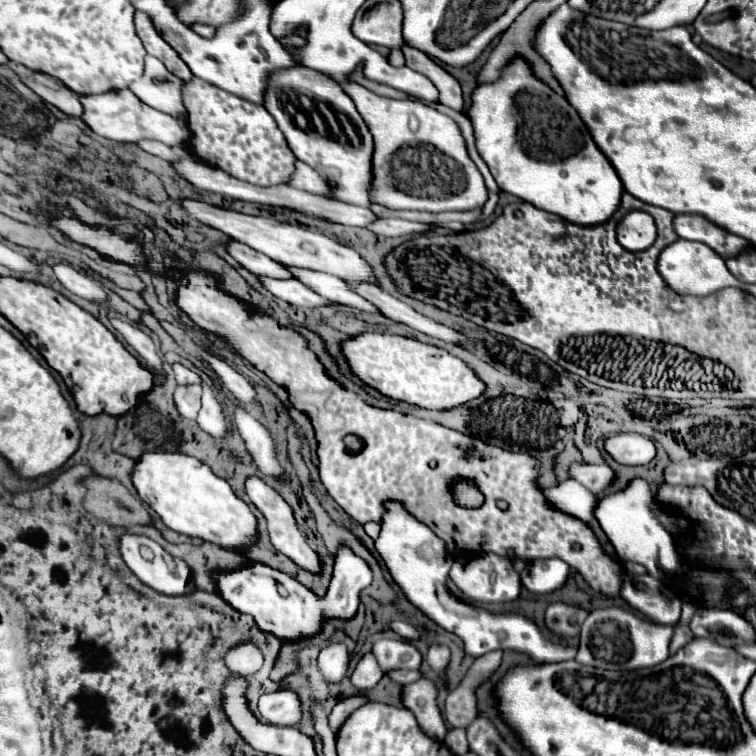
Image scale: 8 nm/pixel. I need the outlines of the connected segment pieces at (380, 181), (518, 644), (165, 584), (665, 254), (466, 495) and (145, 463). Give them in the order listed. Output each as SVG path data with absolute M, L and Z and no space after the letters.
M343 81L341 87L353 99L375 141L373 203L389 209L431 209L429 213L469 211L485 205L487 187L483 175L477 165L473 165L461 129L449 115L423 103L407 103L375 95L357 83Z
M385 501L385 517L381 521L381 533L375 547L405 597L443 629L459 635L469 655L481 657L493 649L515 649L531 655L535 663L557 663L577 655L577 645L563 645L545 639L537 623L525 615L493 613L451 595L447 589L447 579L455 561L453 555L445 549L445 541L441 541L427 525L421 525L421 521L417 521L411 513L405 513L405 505L399 501Z
M123 533L121 539L119 539L119 553L121 553L125 565L137 575L137 579L141 583L149 585L151 589L159 591L159 593L165 593L165 595L183 595L183 593L189 593L193 589L189 567L185 565L185 561L173 559L159 543L151 541L145 535Z
M677 239L669 247L665 247L657 261L657 271L665 279L665 283L677 293L677 295L693 295L693 297L707 297L713 295L725 287L743 287L733 273L729 273L725 261L709 249L705 243L693 243L685 239Z
M457 481L457 485L453 485L453 499L457 505L465 505L465 509L473 509L485 501L481 491L477 491L475 485L469 485L469 481Z
M165 451L165 453L143 453L133 467L131 473L131 481L133 487L137 491L137 495L163 519L163 523L173 529L179 531L183 535L189 537L199 537L207 543L219 545L223 549L231 549L237 551L241 545L247 547L251 543L255 543L255 533L257 533L257 519L251 513L251 509L231 491L229 483L221 477L217 477L205 463L201 463L199 459L185 455L185 453L173 453L173 451Z

